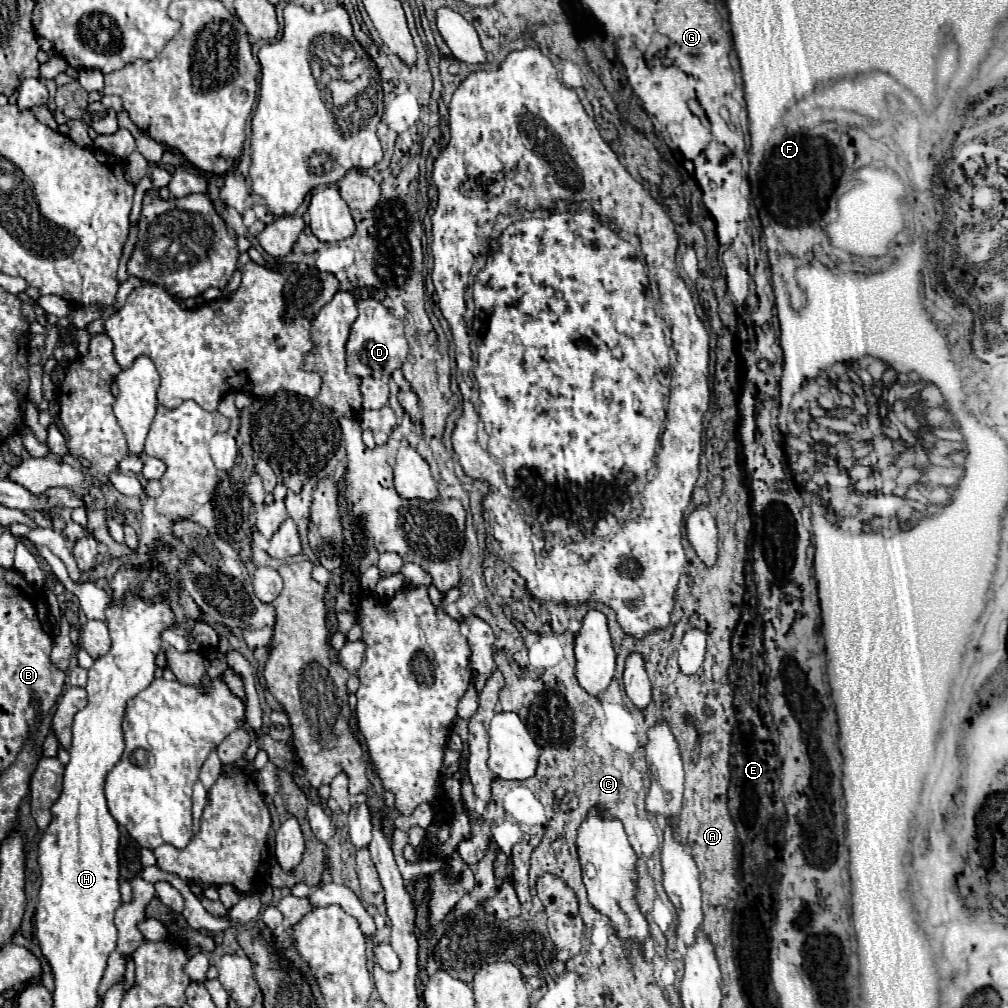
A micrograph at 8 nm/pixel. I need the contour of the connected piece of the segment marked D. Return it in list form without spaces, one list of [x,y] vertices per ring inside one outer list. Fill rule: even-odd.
[[[368,298],[358,302],[358,318],[350,328],[346,344],[346,364],[348,372],[354,376],[390,376],[396,368],[402,366],[408,354],[408,342],[404,338],[402,322],[378,300]]]

